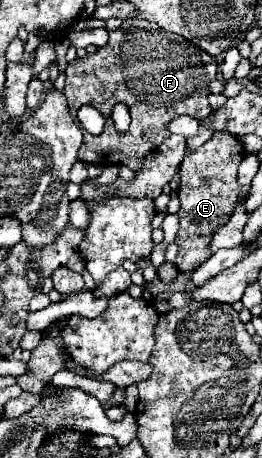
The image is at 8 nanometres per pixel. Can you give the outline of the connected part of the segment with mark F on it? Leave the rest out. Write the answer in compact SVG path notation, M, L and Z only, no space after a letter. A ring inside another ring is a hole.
M142 18L124 20L118 30L110 32L110 40L106 46L98 48L86 58L76 58L64 72L64 96L68 100L72 118L76 118L76 112L84 104L94 106L102 116L106 116L100 135L83 131L78 160L101 166L126 164L134 172L140 170L148 152L158 144L158 134L162 134L162 142L170 136L170 120L182 114L204 120L212 112L212 106L208 102L208 84L216 78L216 68L218 64L214 56L200 50L200 46L196 46L194 42L180 38L178 34L164 32L154 22ZM116 102L124 102L130 108L132 124L126 134L116 132L110 119L112 106Z

